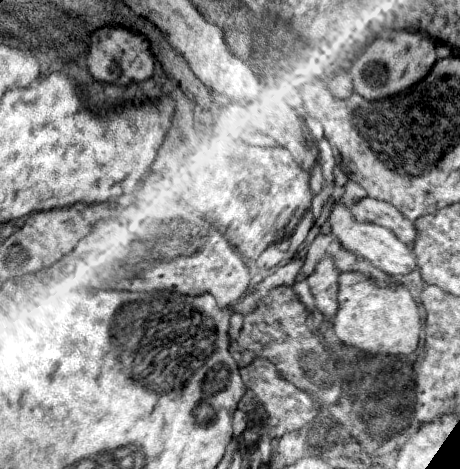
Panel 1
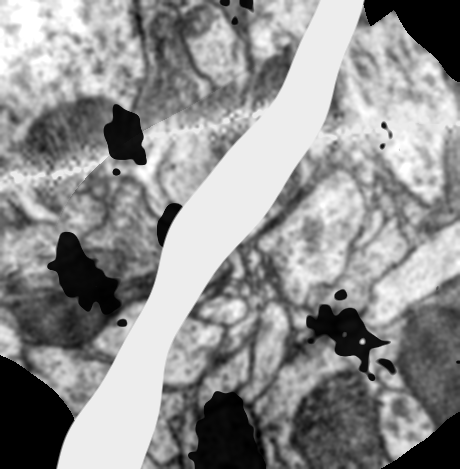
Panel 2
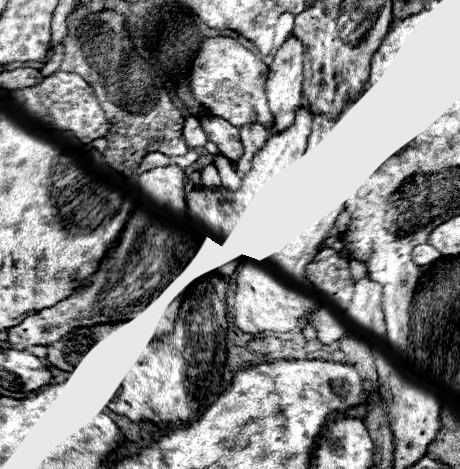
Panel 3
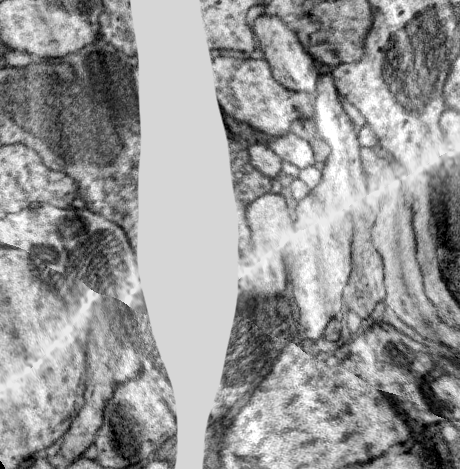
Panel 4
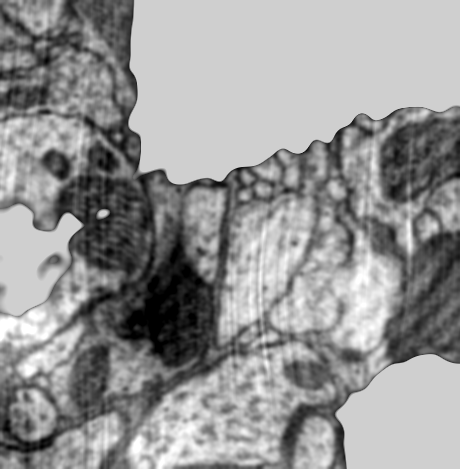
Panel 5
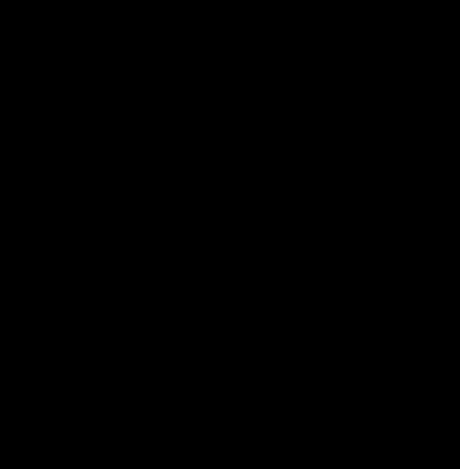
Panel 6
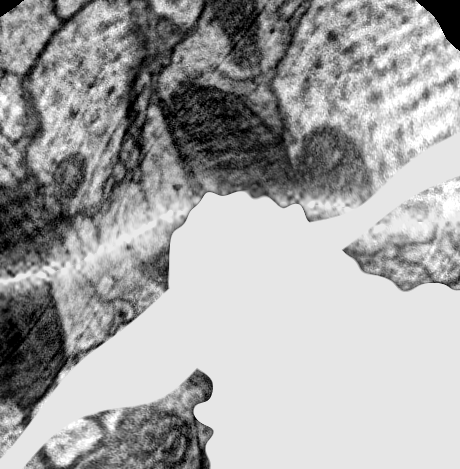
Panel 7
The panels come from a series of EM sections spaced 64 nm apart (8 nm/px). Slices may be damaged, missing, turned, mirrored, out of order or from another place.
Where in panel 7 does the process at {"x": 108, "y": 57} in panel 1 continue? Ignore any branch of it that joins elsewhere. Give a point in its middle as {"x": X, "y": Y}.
{"x": 6, "y": 103}

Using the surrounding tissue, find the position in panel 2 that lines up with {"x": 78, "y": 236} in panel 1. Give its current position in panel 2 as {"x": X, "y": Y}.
{"x": 213, "y": 76}

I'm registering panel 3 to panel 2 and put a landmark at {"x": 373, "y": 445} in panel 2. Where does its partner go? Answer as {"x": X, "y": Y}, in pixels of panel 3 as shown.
{"x": 457, "y": 209}

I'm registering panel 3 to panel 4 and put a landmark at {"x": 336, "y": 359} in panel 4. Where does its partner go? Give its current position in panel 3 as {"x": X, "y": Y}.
{"x": 265, "y": 368}

